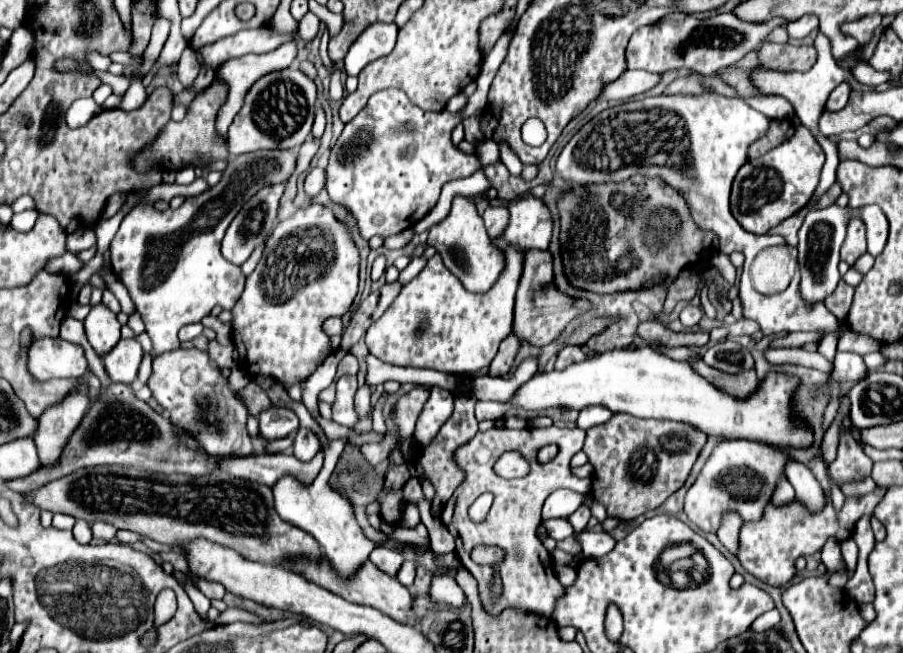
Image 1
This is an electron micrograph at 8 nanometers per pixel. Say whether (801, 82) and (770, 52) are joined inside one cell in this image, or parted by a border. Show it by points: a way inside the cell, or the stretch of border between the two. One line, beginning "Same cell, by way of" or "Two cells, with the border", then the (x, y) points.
Two cells, with the border (758, 68), (764, 68), (764, 70), (785, 73), (808, 71), (809, 69), (812, 69), (814, 67), (814, 64), (817, 62), (818, 53), (814, 45)

